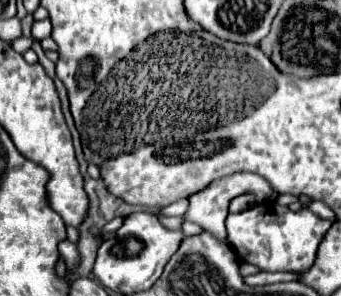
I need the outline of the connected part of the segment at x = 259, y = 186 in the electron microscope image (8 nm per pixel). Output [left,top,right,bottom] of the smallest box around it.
[186,172,278,244]

